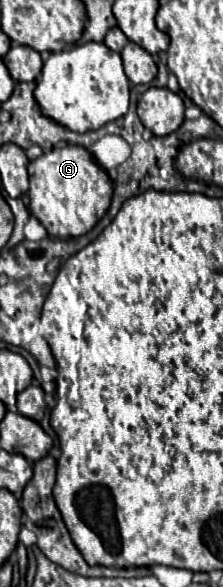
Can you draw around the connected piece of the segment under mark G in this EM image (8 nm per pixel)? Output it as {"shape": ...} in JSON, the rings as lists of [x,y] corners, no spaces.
{"shape":[[[66,145],[40,155],[30,161],[28,175],[30,211],[52,237],[80,237],[88,233],[110,207],[112,179],[90,151],[80,145]]]}

